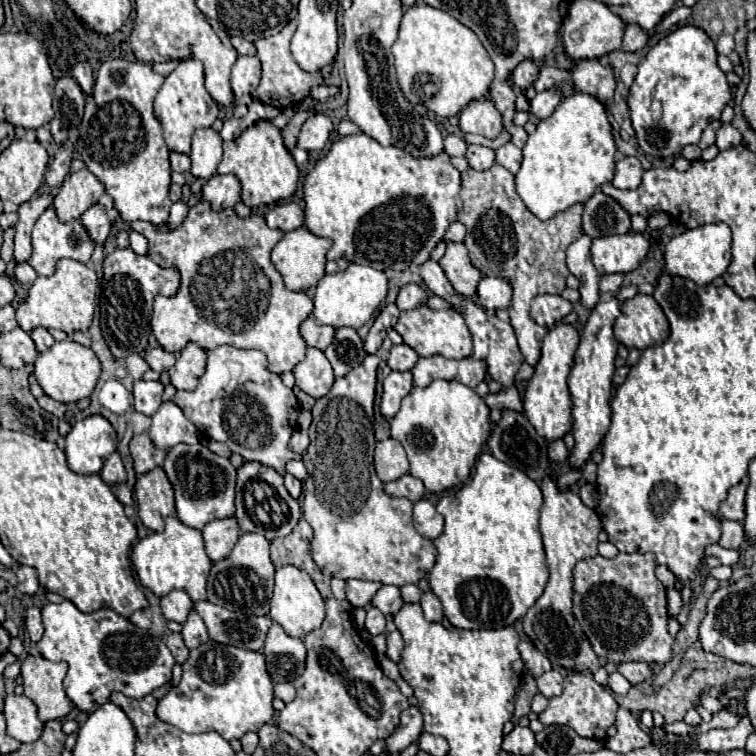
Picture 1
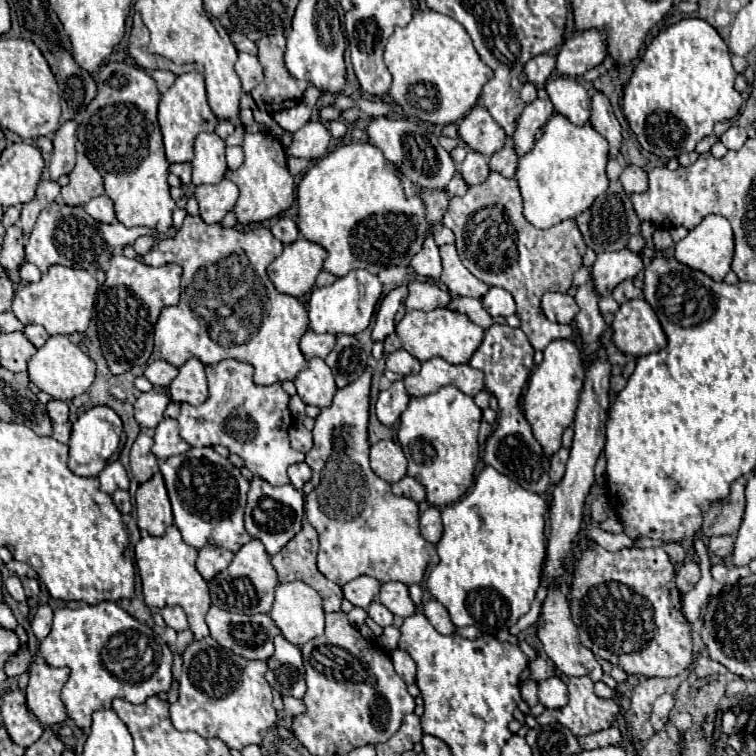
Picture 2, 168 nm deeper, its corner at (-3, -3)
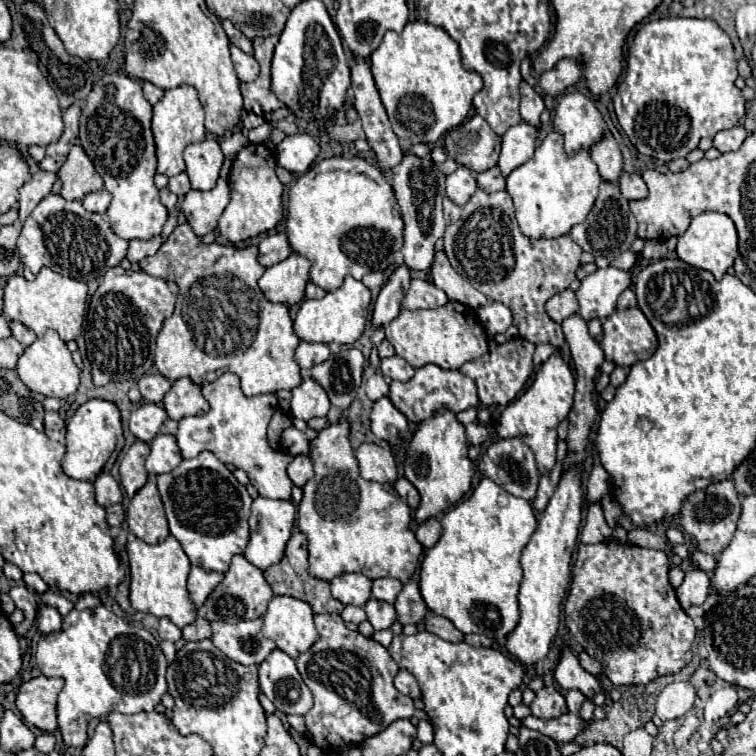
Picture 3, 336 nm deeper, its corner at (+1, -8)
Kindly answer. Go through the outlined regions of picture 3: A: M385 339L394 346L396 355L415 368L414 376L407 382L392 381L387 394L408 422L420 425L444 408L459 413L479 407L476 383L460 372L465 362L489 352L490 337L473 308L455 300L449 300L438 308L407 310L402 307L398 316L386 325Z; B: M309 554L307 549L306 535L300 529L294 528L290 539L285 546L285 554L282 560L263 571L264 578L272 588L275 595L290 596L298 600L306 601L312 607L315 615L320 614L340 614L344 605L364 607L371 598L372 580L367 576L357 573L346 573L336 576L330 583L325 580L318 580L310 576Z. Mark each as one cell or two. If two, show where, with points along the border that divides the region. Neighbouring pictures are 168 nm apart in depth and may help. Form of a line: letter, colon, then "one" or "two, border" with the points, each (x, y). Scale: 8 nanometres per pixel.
A: two, border (415, 369), (426, 363), (435, 363), (445, 369), (459, 369)
B: two, border (330, 583), (331, 595), (343, 605)

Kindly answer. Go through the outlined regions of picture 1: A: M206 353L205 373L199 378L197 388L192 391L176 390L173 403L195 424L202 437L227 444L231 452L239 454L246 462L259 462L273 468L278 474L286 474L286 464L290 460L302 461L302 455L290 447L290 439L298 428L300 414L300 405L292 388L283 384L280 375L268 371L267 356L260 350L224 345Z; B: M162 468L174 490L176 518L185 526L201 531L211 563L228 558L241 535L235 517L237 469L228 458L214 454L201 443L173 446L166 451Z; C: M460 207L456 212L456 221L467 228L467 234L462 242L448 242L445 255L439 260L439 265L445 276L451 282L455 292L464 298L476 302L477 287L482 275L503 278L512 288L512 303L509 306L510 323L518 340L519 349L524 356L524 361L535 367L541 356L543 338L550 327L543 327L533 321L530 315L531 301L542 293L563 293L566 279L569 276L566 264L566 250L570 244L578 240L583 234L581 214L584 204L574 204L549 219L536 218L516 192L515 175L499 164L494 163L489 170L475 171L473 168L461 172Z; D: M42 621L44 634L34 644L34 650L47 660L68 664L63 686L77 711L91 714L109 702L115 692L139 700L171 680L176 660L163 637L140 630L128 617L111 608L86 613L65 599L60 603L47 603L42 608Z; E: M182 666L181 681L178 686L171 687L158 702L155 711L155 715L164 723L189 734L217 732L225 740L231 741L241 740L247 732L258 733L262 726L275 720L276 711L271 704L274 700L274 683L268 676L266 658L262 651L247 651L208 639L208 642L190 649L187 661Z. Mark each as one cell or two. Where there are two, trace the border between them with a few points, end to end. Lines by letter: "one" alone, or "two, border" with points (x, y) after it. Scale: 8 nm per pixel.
A: one
B: two, border (234, 517), (213, 519), (201, 530)
C: two, border (462, 242), (467, 250), (470, 262), (482, 274)
D: one
E: one

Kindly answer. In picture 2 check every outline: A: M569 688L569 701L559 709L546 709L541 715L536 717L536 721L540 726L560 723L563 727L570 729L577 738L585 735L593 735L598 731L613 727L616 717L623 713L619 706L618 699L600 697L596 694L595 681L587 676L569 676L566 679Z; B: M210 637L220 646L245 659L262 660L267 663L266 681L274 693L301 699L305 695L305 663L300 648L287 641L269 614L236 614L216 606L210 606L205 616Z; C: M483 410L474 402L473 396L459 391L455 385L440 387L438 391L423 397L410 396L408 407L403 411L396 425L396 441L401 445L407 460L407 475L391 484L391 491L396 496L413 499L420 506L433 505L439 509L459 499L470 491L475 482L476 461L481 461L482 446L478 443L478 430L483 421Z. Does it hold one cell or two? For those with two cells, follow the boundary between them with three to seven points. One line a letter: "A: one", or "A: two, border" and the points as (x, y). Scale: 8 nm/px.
A: one
B: two, border (280, 634), (272, 640), (273, 653), (265, 662)
C: two, border (407, 474), (415, 478), (425, 488), (425, 502)

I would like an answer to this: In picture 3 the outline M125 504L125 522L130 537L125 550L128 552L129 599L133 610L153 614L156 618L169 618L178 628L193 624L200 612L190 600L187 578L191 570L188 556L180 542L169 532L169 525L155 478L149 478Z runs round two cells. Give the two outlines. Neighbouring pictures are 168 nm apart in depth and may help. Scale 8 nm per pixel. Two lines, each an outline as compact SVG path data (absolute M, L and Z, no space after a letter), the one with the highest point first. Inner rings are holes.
M149 478L125 504L125 522L130 536L146 544L160 544L170 535L169 525L155 478Z
M169 535L160 544L146 544L137 537L130 537L126 546L129 565L129 599L133 610L153 614L156 618L169 618L178 628L193 624L200 612L190 600L187 578L191 570L188 556L180 542Z

